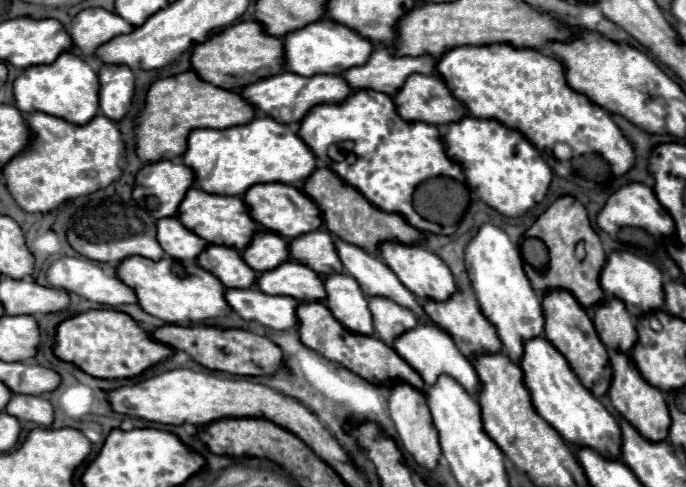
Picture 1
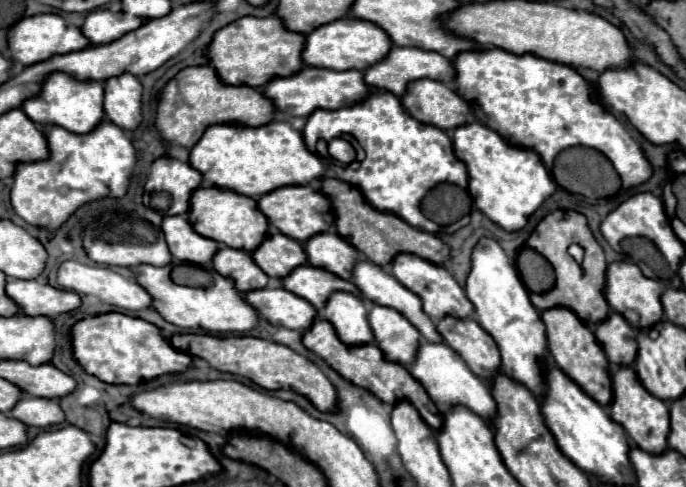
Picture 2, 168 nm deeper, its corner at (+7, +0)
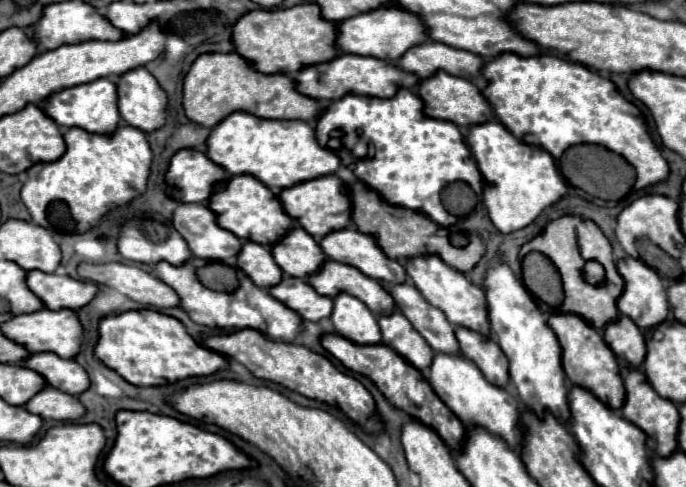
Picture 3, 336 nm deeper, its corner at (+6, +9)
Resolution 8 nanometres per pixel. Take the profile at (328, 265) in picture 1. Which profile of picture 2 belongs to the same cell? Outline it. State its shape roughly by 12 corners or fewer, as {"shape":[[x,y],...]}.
{"shape":[[317,233],[303,243],[309,265],[345,281],[359,253],[341,235]]}

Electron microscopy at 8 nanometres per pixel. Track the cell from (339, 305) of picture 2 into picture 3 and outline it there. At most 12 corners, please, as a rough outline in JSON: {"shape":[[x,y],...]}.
{"shape":[[338,294],[330,316],[336,334],[354,344],[380,344],[368,306]]}

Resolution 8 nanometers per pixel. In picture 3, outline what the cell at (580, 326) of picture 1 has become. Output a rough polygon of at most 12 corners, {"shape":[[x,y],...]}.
{"shape":[[574,314],[548,320],[574,386],[620,410],[620,366],[600,332]]}

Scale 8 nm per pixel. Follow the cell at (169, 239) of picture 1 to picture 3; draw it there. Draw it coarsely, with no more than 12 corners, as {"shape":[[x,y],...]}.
{"shape":[[180,204],[172,224],[194,256],[236,266],[242,240],[206,204]]}

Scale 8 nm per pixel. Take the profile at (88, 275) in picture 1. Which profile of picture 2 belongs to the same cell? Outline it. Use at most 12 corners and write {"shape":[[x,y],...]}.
{"shape":[[63,261],[57,283],[79,295],[137,311],[151,305],[133,279]]}

